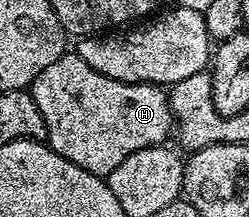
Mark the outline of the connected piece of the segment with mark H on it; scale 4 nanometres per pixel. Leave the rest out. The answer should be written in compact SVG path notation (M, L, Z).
M75 53L63 54L59 57L59 61L55 61L52 65L47 65L47 69L43 69L43 73L39 73L39 77L35 77L35 81L31 85L31 94L35 105L39 105L39 113L43 113L43 121L47 129L48 147L55 153L59 153L59 157L67 157L67 161L79 165L79 169L87 169L87 173L91 173L92 175L107 177L113 169L116 169L123 163L125 158L135 153L136 150L164 144L166 142L165 138L167 138L168 135L170 138L171 132L174 130L173 114L169 108L169 96L158 84L115 81L111 77L107 77L103 73L91 69L91 65L87 65L87 61L83 61L83 57L79 57Z

